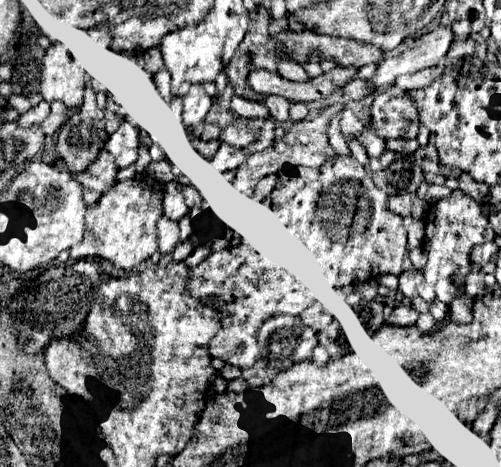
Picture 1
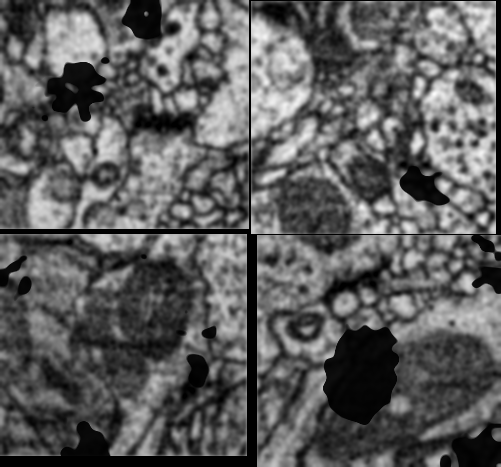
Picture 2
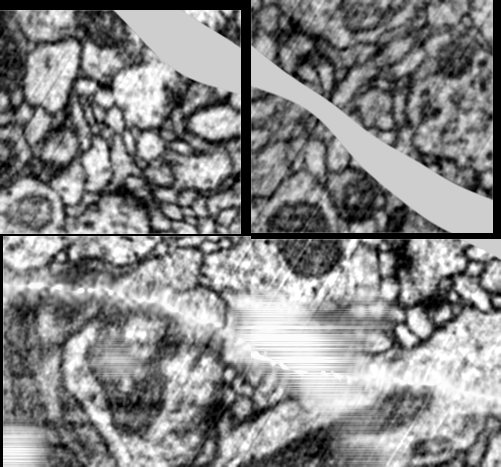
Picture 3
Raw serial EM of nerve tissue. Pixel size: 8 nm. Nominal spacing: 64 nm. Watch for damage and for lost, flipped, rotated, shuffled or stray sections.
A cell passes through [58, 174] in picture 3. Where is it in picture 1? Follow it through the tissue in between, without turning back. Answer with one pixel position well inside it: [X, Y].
[101, 176]

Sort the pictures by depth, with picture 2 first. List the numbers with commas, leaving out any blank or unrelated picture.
2, 3, 1

